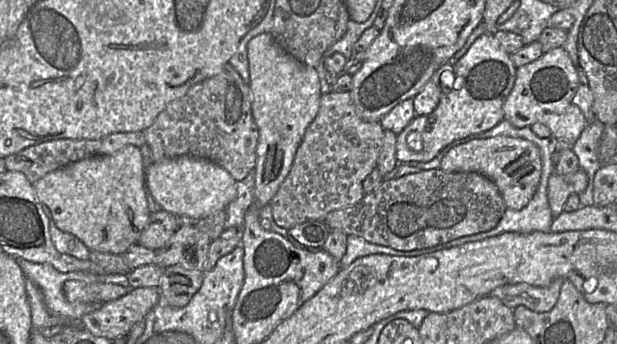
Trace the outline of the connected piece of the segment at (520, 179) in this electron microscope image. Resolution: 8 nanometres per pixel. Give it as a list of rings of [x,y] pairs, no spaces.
[[[496,136],[471,140],[450,149],[443,157],[439,169],[445,172],[479,173],[498,188],[506,208],[520,210],[534,196],[539,185],[542,160],[538,147],[525,139]]]

